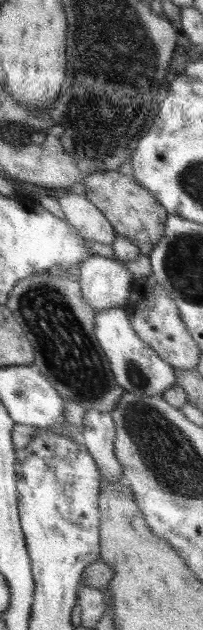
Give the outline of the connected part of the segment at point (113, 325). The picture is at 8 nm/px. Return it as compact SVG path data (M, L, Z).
M124 306L94 311L93 324L96 340L109 360L116 382L126 392L139 400L143 397L160 395L176 383L173 366L162 360L156 351L136 335Z

